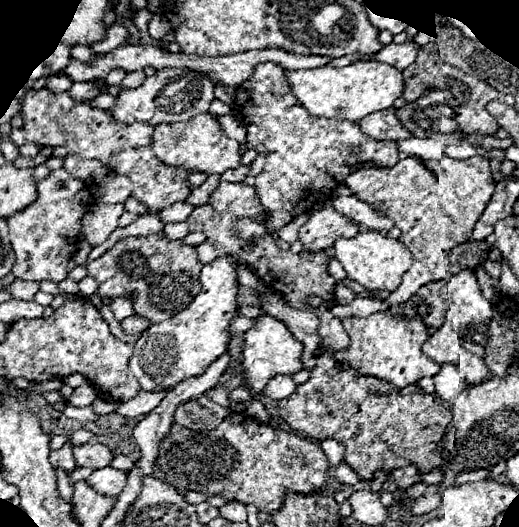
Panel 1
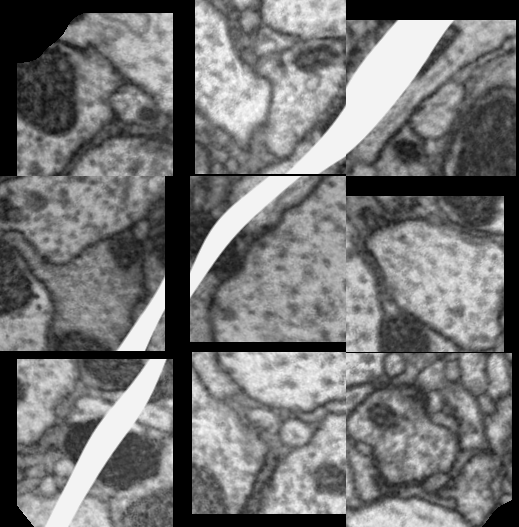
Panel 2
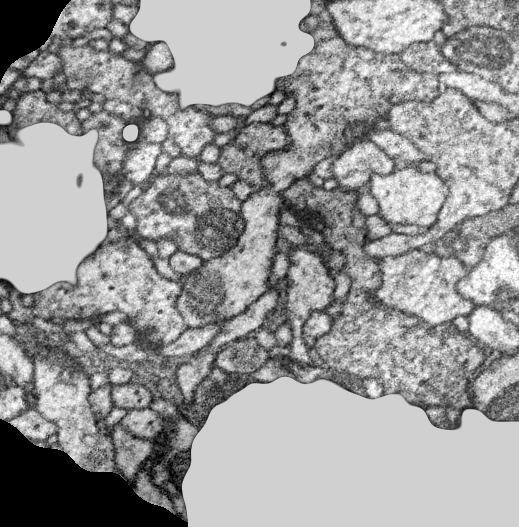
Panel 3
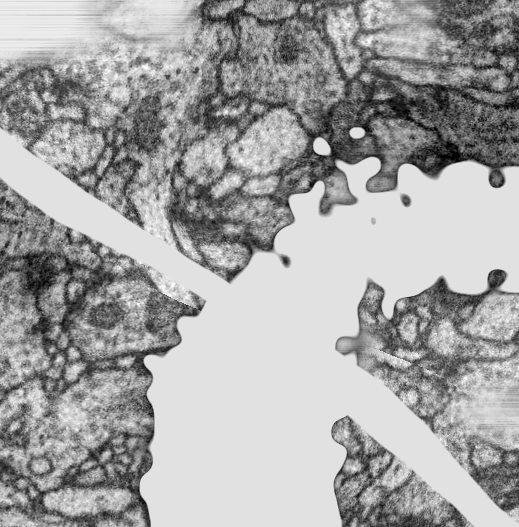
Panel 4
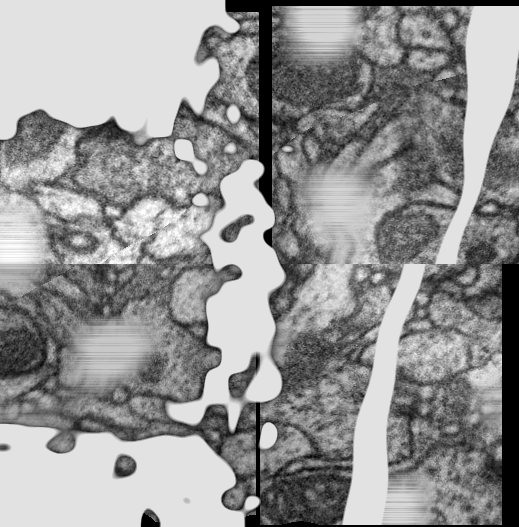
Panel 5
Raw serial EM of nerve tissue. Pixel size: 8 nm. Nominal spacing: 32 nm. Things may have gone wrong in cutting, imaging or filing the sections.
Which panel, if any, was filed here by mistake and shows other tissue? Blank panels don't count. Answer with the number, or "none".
2

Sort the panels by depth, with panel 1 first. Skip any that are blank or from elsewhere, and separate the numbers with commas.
1, 3, 4, 5

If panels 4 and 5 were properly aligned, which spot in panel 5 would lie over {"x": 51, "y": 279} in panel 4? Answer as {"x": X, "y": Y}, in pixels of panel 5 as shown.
{"x": 485, "y": 293}

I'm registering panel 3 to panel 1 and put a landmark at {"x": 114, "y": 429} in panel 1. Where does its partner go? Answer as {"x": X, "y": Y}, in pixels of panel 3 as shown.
{"x": 153, "y": 370}

